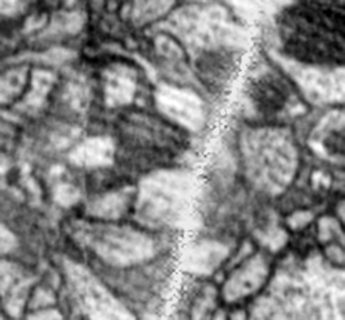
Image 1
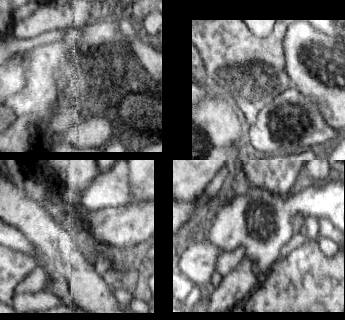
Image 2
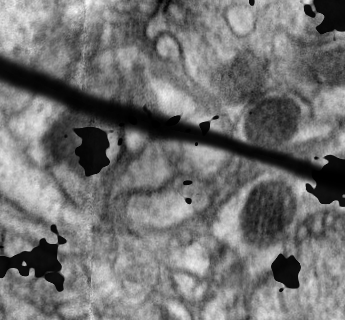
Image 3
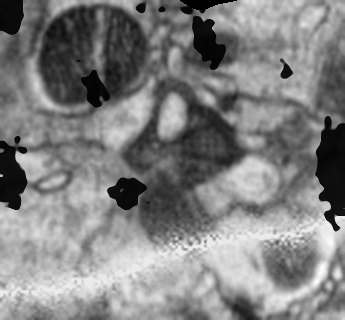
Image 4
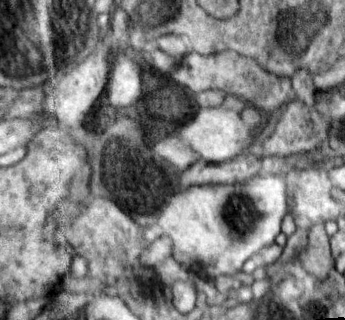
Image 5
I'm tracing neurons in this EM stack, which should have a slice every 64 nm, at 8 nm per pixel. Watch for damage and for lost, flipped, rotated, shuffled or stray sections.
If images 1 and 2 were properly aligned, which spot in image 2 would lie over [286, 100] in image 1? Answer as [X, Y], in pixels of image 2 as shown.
[300, 127]

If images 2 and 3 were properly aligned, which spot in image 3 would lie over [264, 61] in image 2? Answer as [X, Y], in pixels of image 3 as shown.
[244, 60]

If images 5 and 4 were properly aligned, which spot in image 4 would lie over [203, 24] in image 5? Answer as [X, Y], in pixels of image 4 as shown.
[257, 68]

